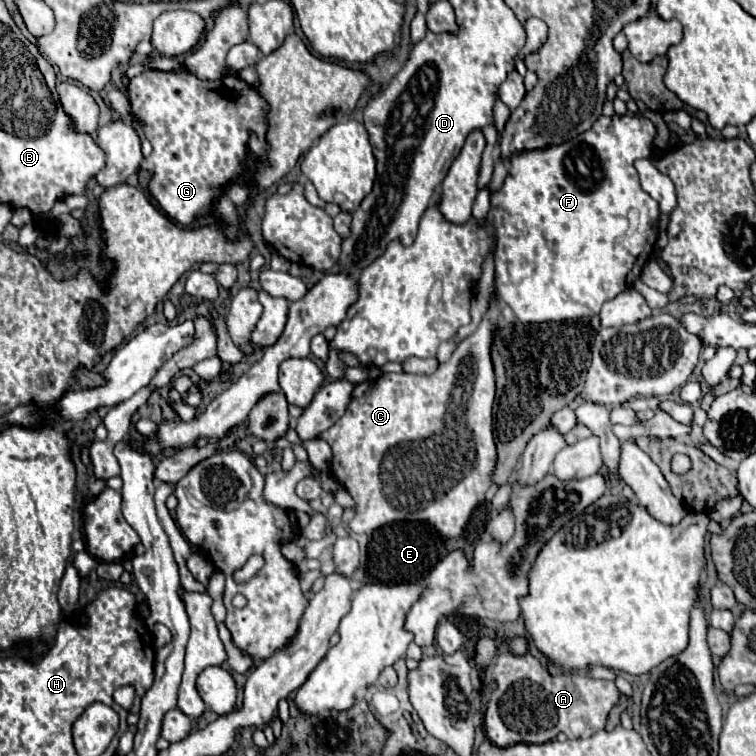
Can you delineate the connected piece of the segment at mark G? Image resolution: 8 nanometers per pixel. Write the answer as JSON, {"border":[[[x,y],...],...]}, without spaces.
{"border":[[[187,69],[181,71],[143,71],[141,75],[129,79],[127,93],[129,93],[129,113],[141,125],[143,135],[151,141],[153,153],[141,163],[141,169],[151,173],[149,193],[161,207],[161,211],[177,221],[179,225],[187,227],[195,221],[195,217],[205,217],[211,211],[211,205],[219,201],[223,187],[241,175],[247,151],[249,151],[249,133],[257,133],[257,137],[265,143],[267,137],[267,113],[269,103],[245,81],[239,81],[239,87],[233,89],[233,77],[227,75],[227,91],[213,89],[207,81],[201,81],[197,75],[189,73]]]}

